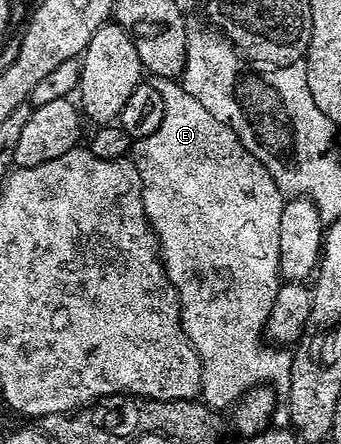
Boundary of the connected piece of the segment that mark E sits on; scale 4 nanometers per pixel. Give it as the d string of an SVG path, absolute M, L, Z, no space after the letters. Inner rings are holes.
M153 77L151 84L155 87L155 91L165 95L165 114L159 131L151 131L151 135L140 138L135 145L135 153L138 153L138 155L136 154L136 163L141 180L143 211L147 215L153 234L157 236L157 248L161 254L161 261L165 264L167 275L179 295L181 326L187 335L189 344L193 346L201 360L200 396L206 405L212 405L214 410L223 411L227 405L229 407L239 402L249 389L253 389L262 383L268 383L281 391L288 390L293 354L285 347L270 347L263 340L265 325L268 322L268 316L271 315L272 304L275 303L276 293L283 284L281 268L279 267L279 215L282 207L285 206L286 198L275 187L275 181L271 179L269 172L263 167L263 163L259 163L259 159L255 159L255 155L251 155L251 151L243 145L236 131L223 123L219 123L219 119L215 119L215 115L211 115L211 111L207 111L207 107L201 106L191 95L187 95L187 91L180 83L168 77Z

